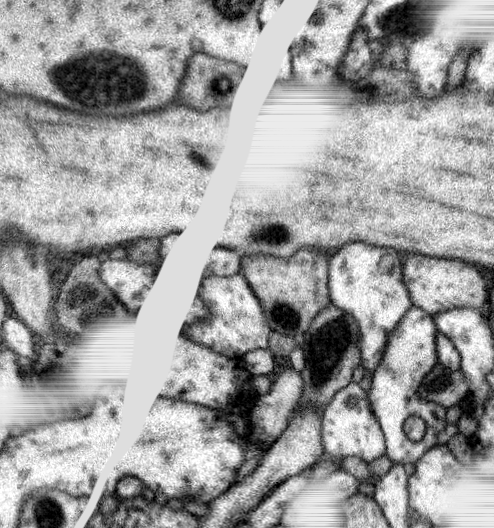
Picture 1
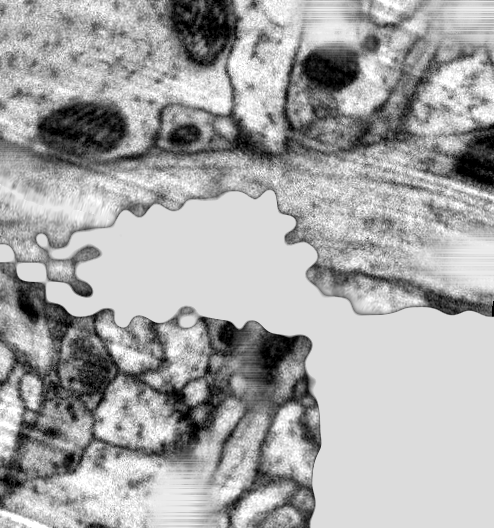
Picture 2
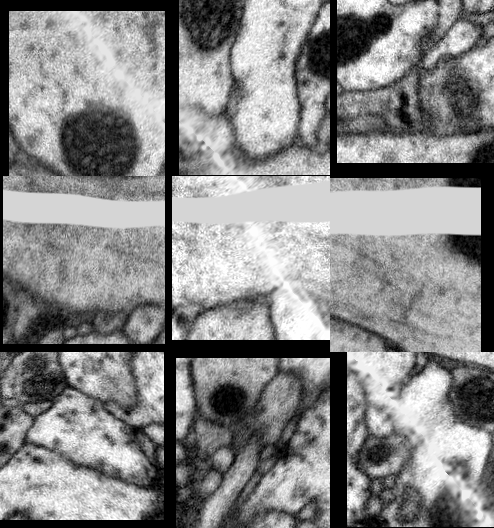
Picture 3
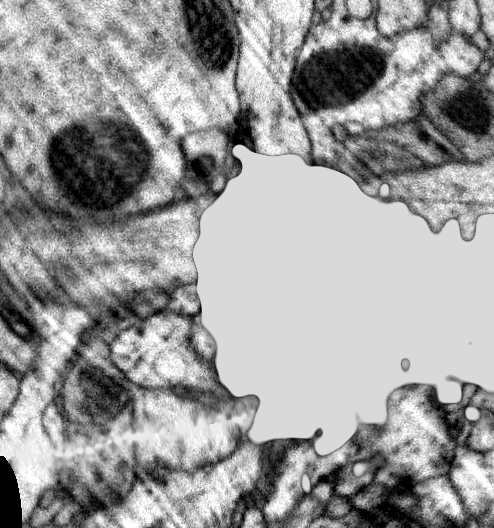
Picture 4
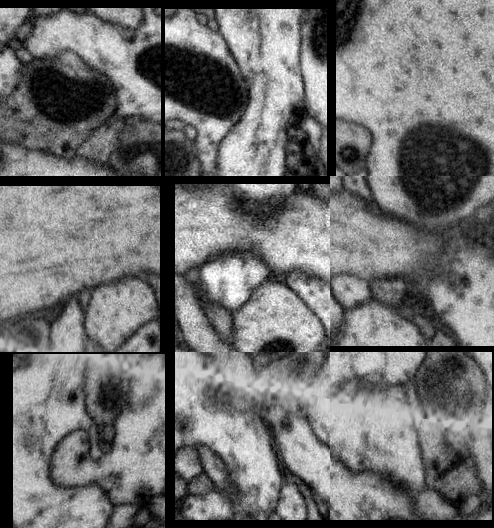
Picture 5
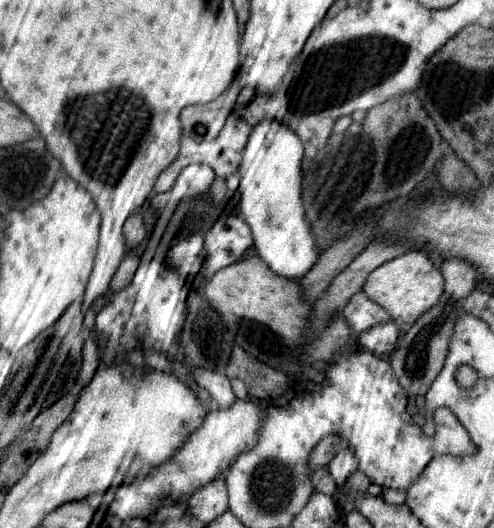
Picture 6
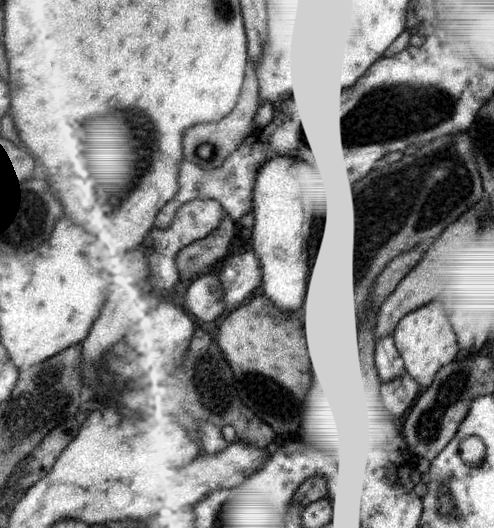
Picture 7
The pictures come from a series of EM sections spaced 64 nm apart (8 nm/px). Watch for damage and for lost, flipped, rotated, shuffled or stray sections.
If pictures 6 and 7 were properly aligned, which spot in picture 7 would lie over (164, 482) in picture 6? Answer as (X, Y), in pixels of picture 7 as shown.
(149, 518)

